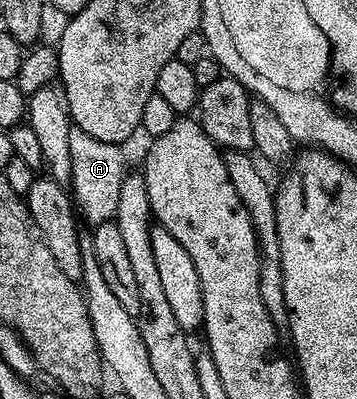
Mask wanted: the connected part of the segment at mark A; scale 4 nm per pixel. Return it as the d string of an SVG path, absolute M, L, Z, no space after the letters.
M71 125L68 148L71 149L72 159L70 190L79 211L85 213L85 218L92 226L111 221L120 198L120 187L128 173L128 161L124 156L123 147L115 142L96 140L79 126Z

